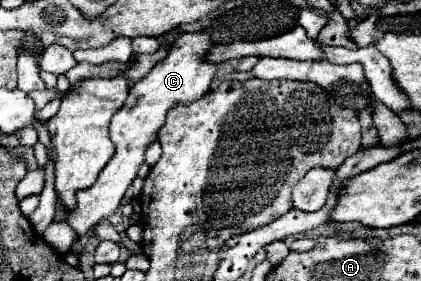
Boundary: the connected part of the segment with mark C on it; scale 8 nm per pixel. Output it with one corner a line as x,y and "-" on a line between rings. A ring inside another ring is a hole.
184,32
170,44
168,56
160,60
140,82
136,82
130,88
124,106
112,116
110,122
110,140
116,146
112,162
100,172
94,186
76,192
78,206
66,214
66,224
78,236
86,234
102,218
112,216
114,210
120,206
126,188
138,176
138,168
144,162
144,150
148,142
156,140
156,132
166,118
166,110
178,102
188,104
192,100
198,100
202,94
210,90
212,78
220,64
210,62
208,54
216,46
218,44
212,42
212,38
206,32

